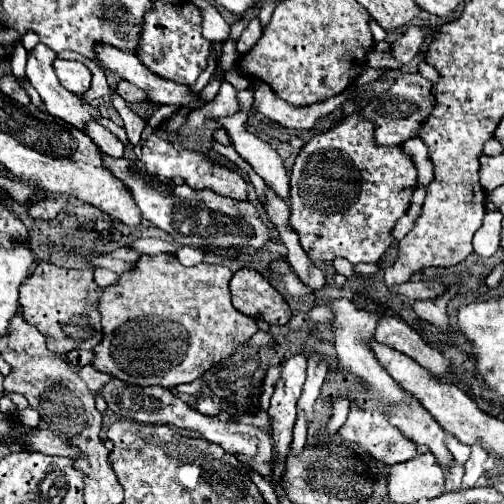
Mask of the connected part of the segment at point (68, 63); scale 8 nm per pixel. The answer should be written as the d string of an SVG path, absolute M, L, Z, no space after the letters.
M57 58L53 62L55 74L59 78L59 82L73 94L83 94L89 90L91 84L91 70L83 64L83 62L75 62L75 60L61 60Z

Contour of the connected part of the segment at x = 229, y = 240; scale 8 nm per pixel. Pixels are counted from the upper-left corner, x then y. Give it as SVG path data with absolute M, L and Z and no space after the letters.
M97 148L97 152L101 152L107 170L117 180L123 180L123 184L127 184L143 218L147 218L161 230L169 232L179 246L195 246L195 248L251 246L257 250L269 240L269 232L261 222L261 218L257 216L255 206L251 202L219 196L213 190L193 190L187 184L181 184L177 188L173 180L161 180L159 176L147 172L147 168L143 168L139 160L135 160L133 168L133 160L111 158L101 148Z

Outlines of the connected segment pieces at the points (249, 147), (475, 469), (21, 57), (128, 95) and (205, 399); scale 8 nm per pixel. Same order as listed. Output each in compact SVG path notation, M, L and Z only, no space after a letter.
M246 89L245 92L239 92L237 100L241 106L239 112L233 116L227 116L227 118L219 118L219 122L227 130L233 148L251 164L251 168L265 180L265 184L269 184L281 198L287 200L289 176L285 172L283 160L269 144L265 144L257 136L249 134L243 126L243 122L247 122L249 112L251 112L251 92L249 89Z
M479 444L471 446L471 454L464 464L464 475L462 484L467 487L475 487L478 479L483 476L485 471L483 463L488 460L489 455Z
M15 44L11 52L11 66L15 76L25 76L25 62L27 62L27 50L21 44Z
M121 80L121 82L117 84L117 94L119 94L125 102L145 102L145 100L147 100L147 94L145 94L143 90L135 88L133 84L129 84L129 82L125 82L125 80Z
M204 394L199 397L196 408L202 414L208 416L217 416L221 412L219 402L214 401L211 397Z

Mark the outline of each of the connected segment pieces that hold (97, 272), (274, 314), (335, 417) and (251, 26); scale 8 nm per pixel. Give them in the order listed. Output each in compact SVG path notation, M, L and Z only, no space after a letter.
M96 267L93 270L93 276L95 276L95 282L99 284L101 288L117 282L117 274L115 274L115 272L109 272L107 268Z
M241 268L233 274L229 288L233 306L239 312L257 320L265 320L267 324L287 324L291 316L289 306L261 272L253 268Z
M345 395L339 397L333 406L333 414L327 425L328 435L333 435L345 423L349 413L349 400Z
M257 17L249 22L237 41L237 46L240 46L241 55L244 55L245 52L248 52L252 46L256 44L257 40L261 37L261 34L262 27Z

